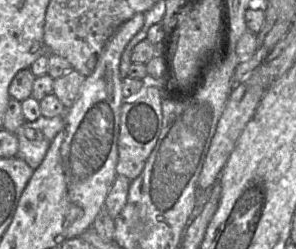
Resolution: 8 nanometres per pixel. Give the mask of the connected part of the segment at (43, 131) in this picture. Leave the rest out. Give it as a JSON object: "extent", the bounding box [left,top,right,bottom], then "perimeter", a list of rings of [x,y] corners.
{"extent":[16,115,64,170],"perimeter":[[[64,115],[48,118],[40,116],[35,121],[25,121],[16,132],[19,140],[17,156],[35,170],[42,163],[56,134],[64,126]]]}

